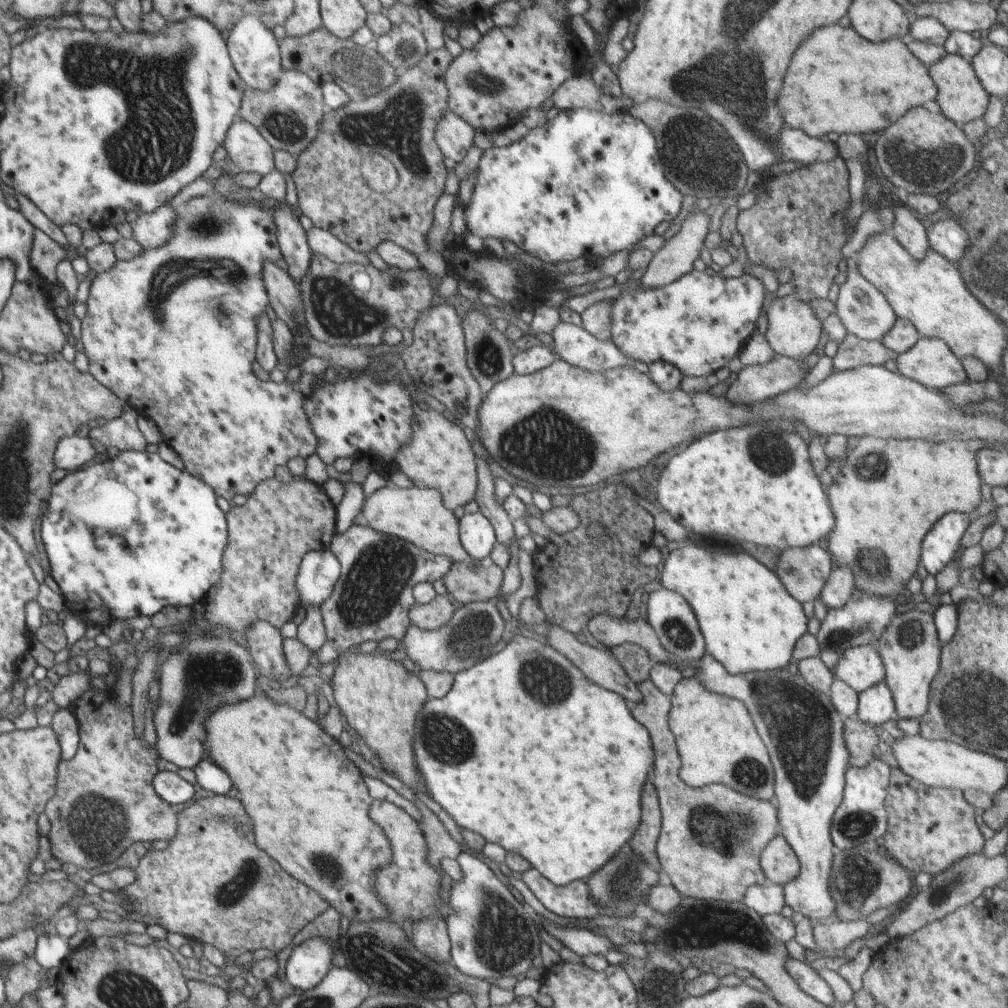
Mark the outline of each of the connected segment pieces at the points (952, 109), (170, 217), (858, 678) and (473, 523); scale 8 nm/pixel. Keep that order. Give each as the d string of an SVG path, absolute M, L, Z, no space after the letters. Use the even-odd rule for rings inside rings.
M947 53L946 56L929 66L929 74L938 90L935 101L938 102L942 114L947 119L963 126L970 121L982 119L986 116L992 96L982 86L971 61L962 58L960 55Z
M171 206L158 208L150 214L139 214L132 225L133 239L138 241L144 249L160 248L172 236L172 226L176 224L179 209Z
M860 644L842 652L834 666L833 677L848 684L857 693L885 680L884 662L878 654L877 644Z
M480 511L459 519L459 538L464 550L475 561L488 557L497 542L494 527Z

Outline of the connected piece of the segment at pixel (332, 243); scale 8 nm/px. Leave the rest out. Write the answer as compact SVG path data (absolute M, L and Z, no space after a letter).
M312 227L307 232L307 242L312 254L316 254L318 258L324 256L324 258L332 260L334 264L358 263L366 264L366 266L371 265L366 253L352 250L349 244L344 244L344 241L338 240L336 235L329 230Z

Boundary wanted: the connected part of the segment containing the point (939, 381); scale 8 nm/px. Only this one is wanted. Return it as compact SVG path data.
M921 337L910 350L899 354L896 364L904 376L937 391L968 381L962 362L936 338Z

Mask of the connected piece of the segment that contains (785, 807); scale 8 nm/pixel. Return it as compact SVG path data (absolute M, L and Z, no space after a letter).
M600 614L593 617L588 625L590 633L598 642L607 646L608 649L630 642L642 646L654 662L670 664L680 668L685 673L692 673L702 682L702 686L710 692L729 696L744 703L754 724L769 750L772 766L775 772L775 795L778 800L778 822L781 835L788 846L792 848L798 857L800 874L792 882L783 886L785 905L794 910L800 916L806 916L812 924L836 920L836 903L830 894L830 873L832 872L834 849L836 846L831 839L831 826L836 808L840 806L843 799L845 774L848 767L848 748L844 744L844 723L840 720L838 712L832 704L829 695L814 690L800 673L791 674L787 667L780 670L769 670L760 672L740 673L737 675L728 674L728 671L706 653L698 662L685 663L678 656L670 654L658 640L654 628L647 620L638 618L633 622L624 619L615 619L608 614Z

